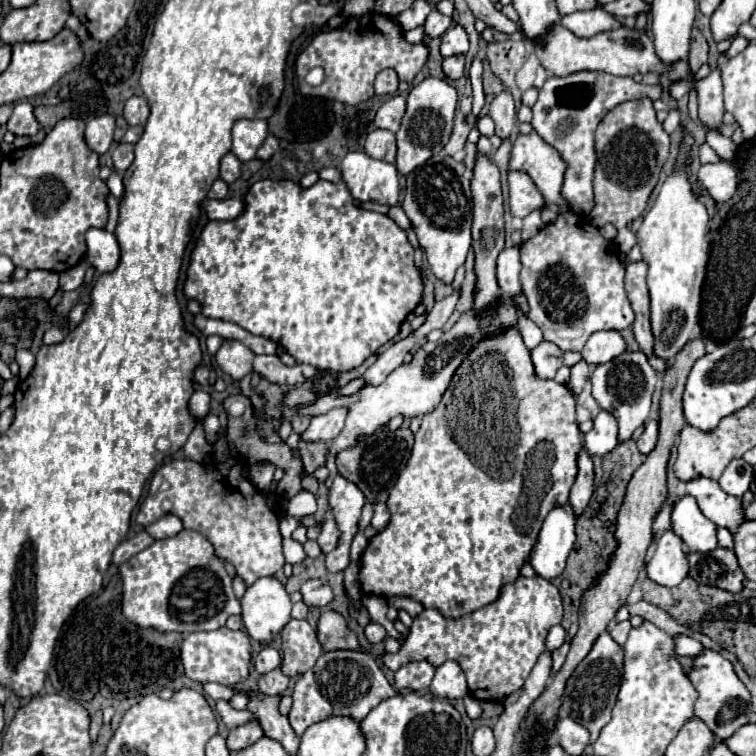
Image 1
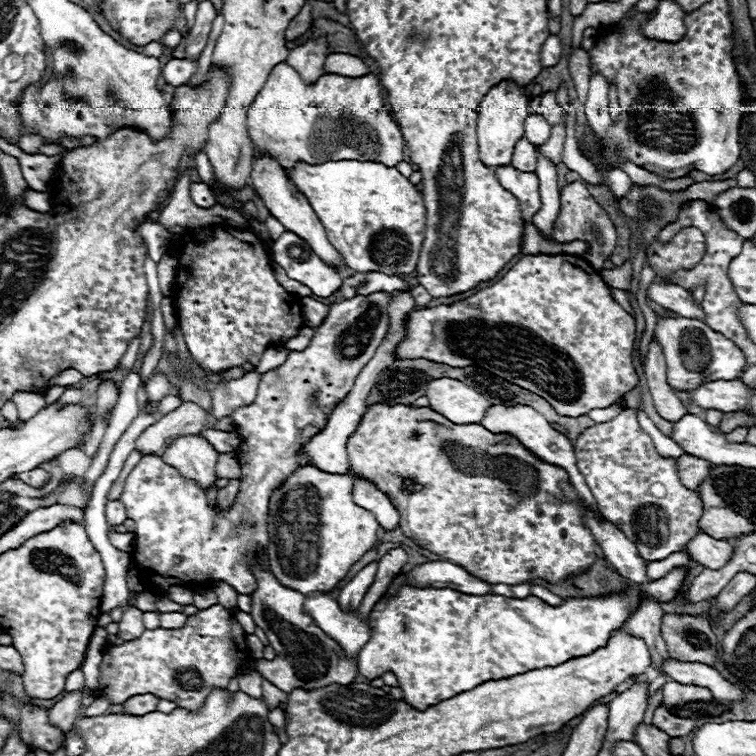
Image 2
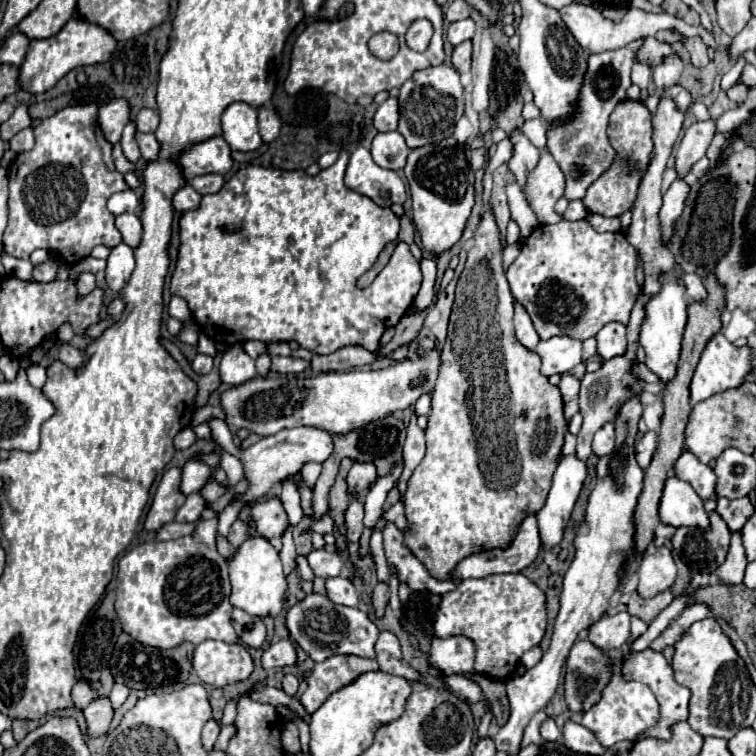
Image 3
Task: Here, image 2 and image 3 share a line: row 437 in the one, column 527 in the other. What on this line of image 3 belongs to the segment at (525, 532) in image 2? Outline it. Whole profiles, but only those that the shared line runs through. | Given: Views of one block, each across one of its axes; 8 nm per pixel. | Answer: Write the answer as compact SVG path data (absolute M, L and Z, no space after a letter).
M486 210L482 216L474 242L456 286L448 336L440 356L440 372L426 428L426 456L414 470L404 496L410 522L404 540L440 580L450 578L450 570L460 558L482 548L508 546L526 514L542 508L552 474L560 462L566 432L560 390L540 374L540 356L516 340L512 322L514 298L504 276L502 244L492 210Z

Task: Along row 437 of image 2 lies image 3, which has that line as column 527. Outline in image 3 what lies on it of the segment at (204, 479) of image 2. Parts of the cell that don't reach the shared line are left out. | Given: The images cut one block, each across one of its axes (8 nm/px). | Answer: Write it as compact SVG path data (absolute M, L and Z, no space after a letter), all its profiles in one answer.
M550 154L540 156L538 166L528 176L524 194L540 224L552 224L558 220L554 204L564 196L564 174Z

